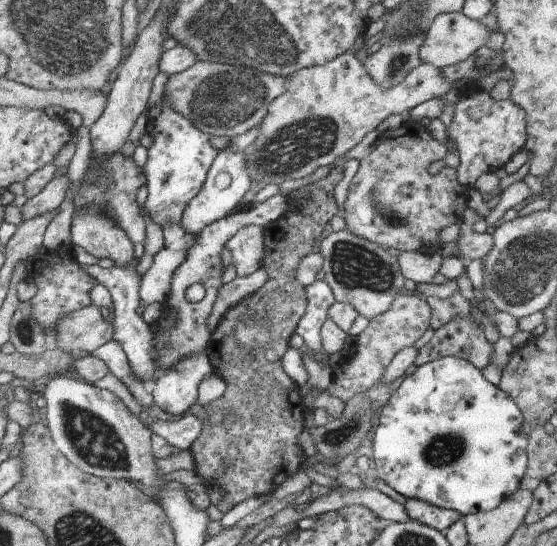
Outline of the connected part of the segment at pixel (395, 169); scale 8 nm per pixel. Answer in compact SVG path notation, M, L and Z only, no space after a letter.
M410 120L396 131L385 134L381 144L360 162L360 168L350 187L344 215L347 228L389 249L436 253L442 247L441 232L453 224L464 222L471 200L471 187L461 183L457 169L447 166L439 174L431 174L431 166L439 160L446 161L451 149L449 143L437 140L432 131L421 122Z

